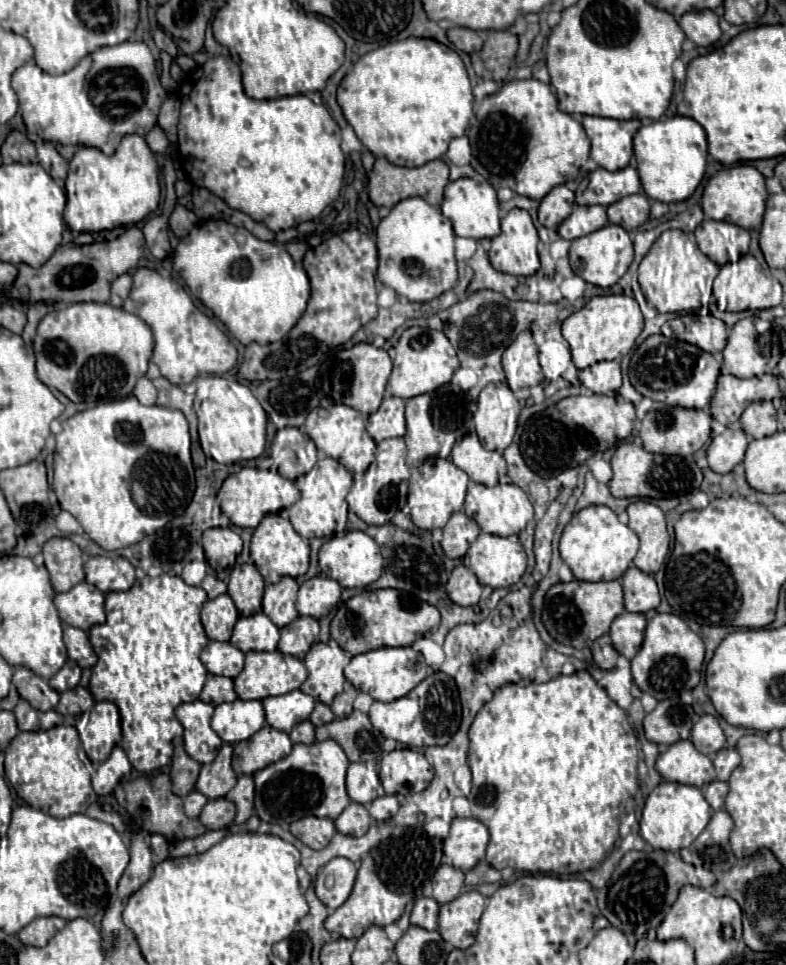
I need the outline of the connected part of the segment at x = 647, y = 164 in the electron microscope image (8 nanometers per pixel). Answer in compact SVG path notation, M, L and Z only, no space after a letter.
M686 116L644 124L634 134L634 156L646 196L660 202L682 202L694 194L706 172L708 144L704 128Z

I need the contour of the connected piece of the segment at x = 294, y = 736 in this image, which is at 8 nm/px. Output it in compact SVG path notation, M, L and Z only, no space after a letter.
M304 720L292 728L288 734L294 744L312 744L314 742L314 726L310 720Z

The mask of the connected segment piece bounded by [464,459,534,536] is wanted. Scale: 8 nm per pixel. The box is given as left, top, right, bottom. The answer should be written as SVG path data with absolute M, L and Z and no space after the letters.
M504 459L498 470L498 484L494 488L488 488L484 484L470 482L466 502L464 502L464 512L478 522L480 530L488 532L488 534L496 534L496 536L520 534L526 528L526 524L534 518L534 510L532 510L532 502L530 502L528 494L522 488L518 488L516 484L504 481L506 473L507 467Z

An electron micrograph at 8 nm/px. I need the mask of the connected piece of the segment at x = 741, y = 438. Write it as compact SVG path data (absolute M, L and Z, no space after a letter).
M738 426L726 428L722 434L714 436L708 446L706 452L708 466L718 474L728 474L736 464L744 460L746 446L748 446L748 438L742 428Z

